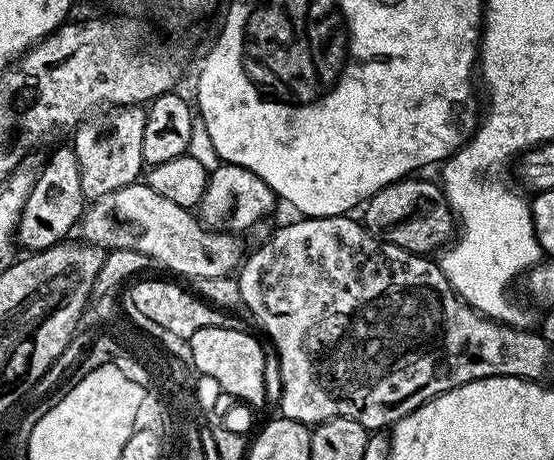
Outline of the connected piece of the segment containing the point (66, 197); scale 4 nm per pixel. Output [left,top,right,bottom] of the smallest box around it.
[17,147,85,252]

